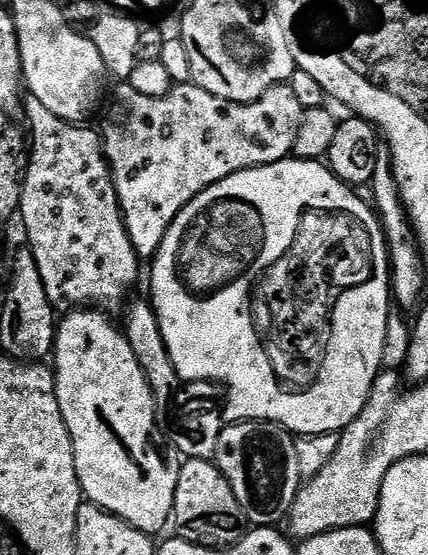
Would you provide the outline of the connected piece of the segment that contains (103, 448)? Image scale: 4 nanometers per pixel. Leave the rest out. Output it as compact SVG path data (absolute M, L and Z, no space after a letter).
M79 308L69 311L65 315L66 318L57 323L56 337L54 339L54 349L52 351L52 369L54 371L54 387L56 388L56 396L60 404L60 412L64 416L64 424L68 428L68 432L72 436L72 448L76 456L76 472L78 479L82 485L83 495L93 505L99 506L102 510L107 510L110 514L115 514L120 520L127 522L132 528L136 528L140 532L151 536L158 536L162 529L167 529L168 523L171 521L174 512L174 501L176 500L176 480L180 480L180 468L183 459L177 450L170 445L167 435L158 431L158 418L154 397L150 391L148 380L144 376L144 372L140 368L140 360L136 360L136 352L132 352L132 344L128 344L125 333L121 329L118 330L109 322L109 317L103 316L101 313L95 312L90 308Z

